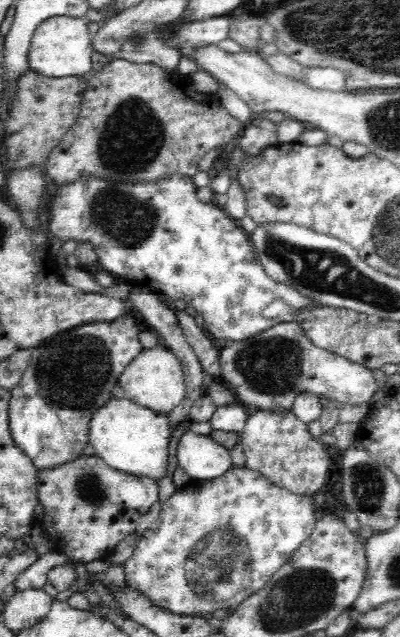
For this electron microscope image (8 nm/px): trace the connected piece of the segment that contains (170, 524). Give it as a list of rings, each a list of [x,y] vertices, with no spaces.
[[[232,467],[212,481],[190,480],[162,503],[154,522],[137,538],[133,554],[123,565],[125,581],[155,605],[176,616],[201,616],[216,609],[235,608],[287,562],[316,525],[313,497],[296,495],[270,483],[260,472]]]

